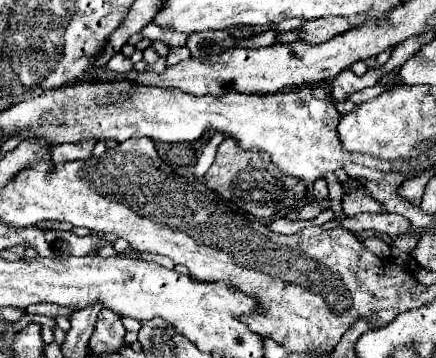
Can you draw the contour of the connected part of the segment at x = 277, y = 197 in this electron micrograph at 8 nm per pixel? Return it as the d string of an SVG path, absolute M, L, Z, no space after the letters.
M228 137L218 147L216 161L204 175L204 181L208 189L216 191L226 201L232 201L240 211L264 221L280 219L286 213L298 209L304 203L308 193L308 185L296 177L288 177L280 173L280 169L272 165L268 153L258 149L244 151L240 149L240 145L236 145L236 141L232 141L232 137Z

